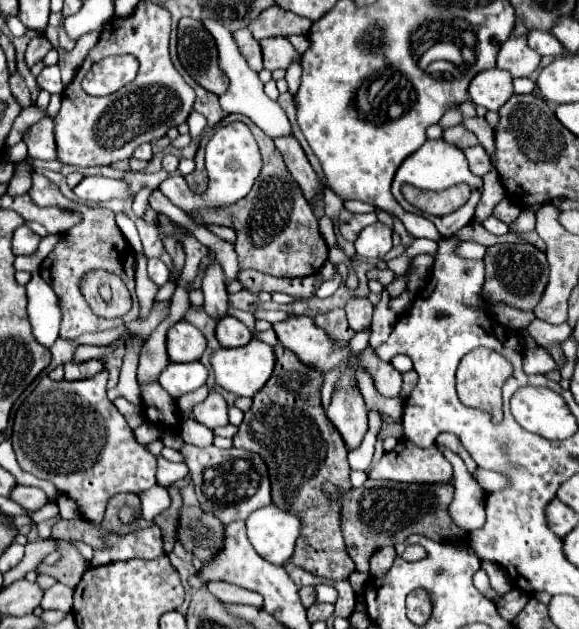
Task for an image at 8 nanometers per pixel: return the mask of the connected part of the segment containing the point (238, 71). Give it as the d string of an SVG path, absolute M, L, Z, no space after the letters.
M202 18L204 28L212 34L216 48L218 48L218 66L220 70L228 76L228 90L220 96L220 106L226 112L238 112L248 116L264 134L268 134L270 138L278 138L278 136L292 136L292 126L286 118L286 112L282 110L282 106L276 100L270 100L264 94L264 84L258 78L258 74L246 64L244 56L240 54L236 40L232 36L232 32L228 28L224 28L218 20L210 20L210 18Z

